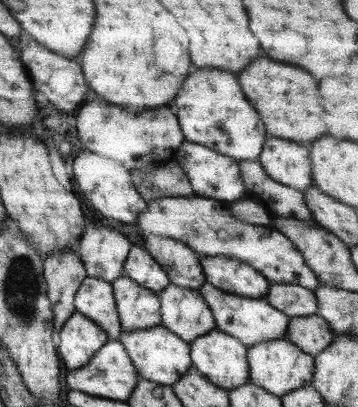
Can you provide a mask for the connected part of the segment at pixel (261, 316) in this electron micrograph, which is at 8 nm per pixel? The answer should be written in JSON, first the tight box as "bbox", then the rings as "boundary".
{"bbox":[197,284,289,348],"boundary":[[[207,284],[197,290],[211,312],[216,329],[235,338],[246,348],[265,341],[285,338],[289,319],[285,314],[272,308],[265,300],[245,299],[234,296]]]}

